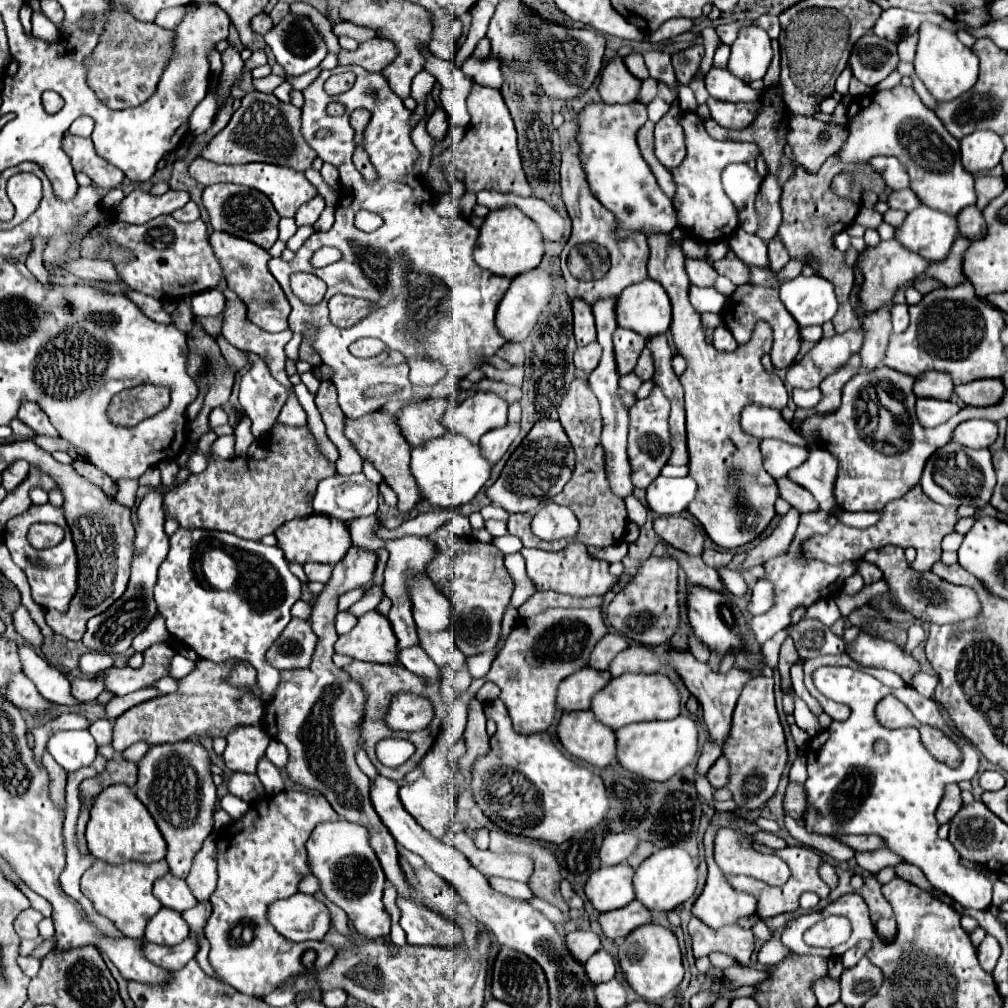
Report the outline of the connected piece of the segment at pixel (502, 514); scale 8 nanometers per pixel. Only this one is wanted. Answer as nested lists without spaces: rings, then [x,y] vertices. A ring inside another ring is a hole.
[[[494,504],[484,506],[484,508],[480,510],[480,514],[484,516],[484,520],[488,520],[488,518],[494,518],[494,520],[506,520],[506,518],[508,518],[508,512],[502,510],[500,506],[494,506]]]

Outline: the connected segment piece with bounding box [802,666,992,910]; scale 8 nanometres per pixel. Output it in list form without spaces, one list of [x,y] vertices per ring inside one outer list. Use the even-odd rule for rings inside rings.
[[[820,666],[812,672],[812,680],[826,698],[846,704],[850,708],[850,718],[846,722],[832,722],[824,732],[824,736],[830,734],[830,738],[826,738],[822,746],[818,746],[818,742],[808,746],[808,776],[818,780],[824,794],[820,794],[808,812],[804,812],[802,820],[806,822],[806,830],[822,836],[878,834],[888,842],[890,850],[902,854],[902,858],[910,864],[920,866],[928,880],[950,898],[968,908],[988,910],[992,904],[992,882],[982,872],[968,870],[958,864],[960,854],[948,840],[938,838],[938,820],[934,818],[944,786],[948,782],[972,780],[978,772],[978,750],[956,730],[952,732],[952,728],[946,726],[936,702],[920,696],[910,686],[890,690],[862,670],[840,666]],[[886,694],[898,696],[898,700],[904,702],[922,724],[944,730],[944,734],[954,738],[962,752],[960,766],[952,768],[936,762],[936,758],[932,758],[928,748],[920,742],[920,732],[916,728],[884,728],[876,718],[876,704]],[[878,738],[888,742],[888,754],[884,756],[874,752],[874,742]]]

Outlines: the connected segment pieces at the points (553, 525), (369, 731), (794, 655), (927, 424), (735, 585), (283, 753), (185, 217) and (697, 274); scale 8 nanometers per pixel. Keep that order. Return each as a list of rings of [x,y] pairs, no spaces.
[[[550,502],[534,516],[532,530],[536,536],[574,538],[578,532],[578,520],[568,508]]]
[[[350,662],[348,666],[344,666],[344,670],[346,670],[346,674],[350,674],[350,676],[364,688],[364,694],[366,694],[366,704],[364,704],[364,718],[362,718],[362,726],[360,726],[360,736],[362,736],[362,740],[364,740],[364,750],[366,750],[368,758],[370,758],[372,764],[376,766],[378,774],[382,774],[382,776],[386,776],[386,778],[390,778],[390,780],[402,782],[404,776],[406,776],[414,766],[386,768],[386,766],[382,766],[382,764],[378,762],[378,758],[376,758],[376,754],[374,754],[374,746],[376,746],[378,740],[398,734],[398,732],[392,732],[390,728],[386,728],[386,724],[384,724],[384,714],[386,714],[386,710],[388,710],[388,706],[390,706],[392,696],[398,694],[400,690],[410,690],[410,692],[414,692],[414,694],[428,696],[428,698],[432,700],[432,704],[434,704],[434,720],[432,720],[432,724],[430,724],[428,728],[424,728],[420,734],[400,734],[400,738],[406,738],[406,740],[410,740],[410,742],[416,746],[418,754],[426,754],[426,752],[432,748],[432,744],[434,744],[434,740],[436,740],[436,736],[438,736],[438,732],[440,732],[440,724],[442,724],[444,716],[446,716],[446,704],[444,704],[442,694],[440,694],[440,682],[424,682],[424,678],[416,678],[416,674],[412,674],[410,670],[406,670],[406,668],[400,666],[400,664],[384,666],[384,664],[368,664],[368,662]]]
[[[786,638],[786,640],[782,642],[782,648],[780,648],[780,664],[778,664],[778,670],[780,670],[780,676],[782,676],[784,686],[790,686],[790,674],[788,674],[788,670],[790,670],[790,666],[796,664],[798,660],[800,660],[800,656],[798,656],[798,652],[796,652],[796,648],[794,648],[792,638]]]
[[[920,398],[916,402],[916,418],[924,428],[934,428],[938,424],[944,424],[958,412],[960,412],[960,406],[950,400]]]
[[[718,566],[716,570],[720,572],[720,578],[722,578],[724,586],[726,586],[734,596],[740,598],[740,596],[746,594],[746,584],[744,584],[744,580],[742,580],[740,574],[736,574],[734,570],[728,570],[726,566]]]
[[[270,740],[268,750],[266,750],[266,756],[268,756],[278,768],[284,768],[286,762],[288,762],[288,750],[286,750],[286,746],[284,746],[282,742],[278,742],[278,740]]]
[[[190,200],[186,206],[182,206],[180,210],[172,212],[172,218],[176,218],[178,222],[194,222],[194,220],[200,218],[200,208],[198,208],[196,202]]]
[[[686,260],[686,274],[690,282],[694,282],[696,286],[708,286],[708,288],[712,288],[718,278],[716,270],[706,260]]]

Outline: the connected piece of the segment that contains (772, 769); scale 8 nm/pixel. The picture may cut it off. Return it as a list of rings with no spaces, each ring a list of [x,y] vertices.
[[[754,676],[744,684],[734,708],[732,730],[722,744],[722,754],[730,762],[730,780],[726,788],[732,792],[732,800],[742,810],[758,810],[776,792],[786,766],[786,740],[774,706],[772,678]]]

